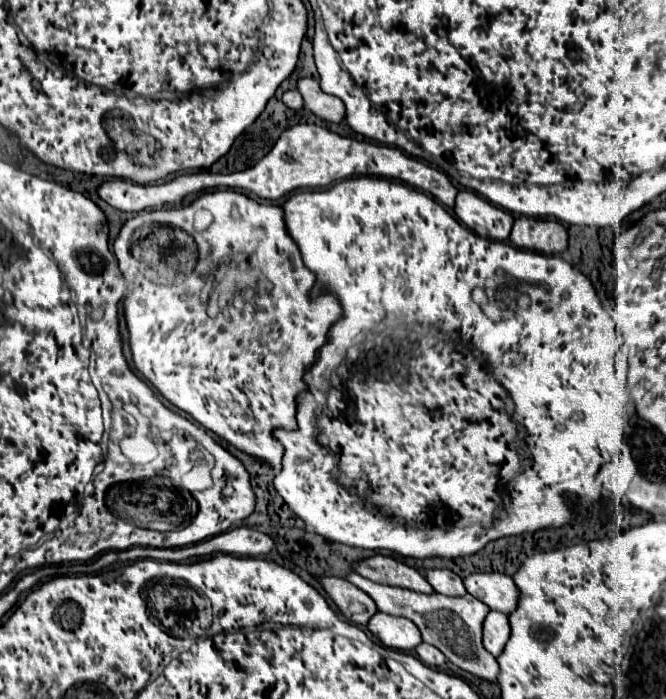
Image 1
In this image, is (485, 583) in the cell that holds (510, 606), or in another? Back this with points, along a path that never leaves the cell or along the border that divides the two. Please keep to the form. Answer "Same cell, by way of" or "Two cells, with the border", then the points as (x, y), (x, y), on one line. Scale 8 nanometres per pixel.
Same cell, by way of (504, 605)

